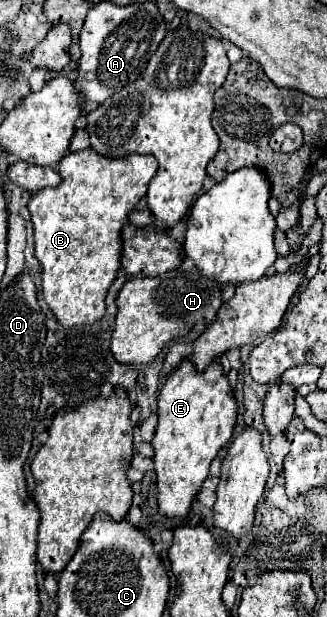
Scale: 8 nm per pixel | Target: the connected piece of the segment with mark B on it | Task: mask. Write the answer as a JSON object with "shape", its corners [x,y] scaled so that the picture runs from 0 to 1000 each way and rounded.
{"shape":[[[284,240],[211,246],[174,269],[187,298],[101,314],[89,327],[95,360],[107,370],[107,415],[131,431],[131,480],[162,502],[174,522],[199,532],[235,525],[284,525],[321,509],[321,480],[370,434],[370,373],[394,360],[394,347],[450,314],[456,292],[480,282],[480,259],[462,250],[407,250],[394,256],[321,256]]]}

